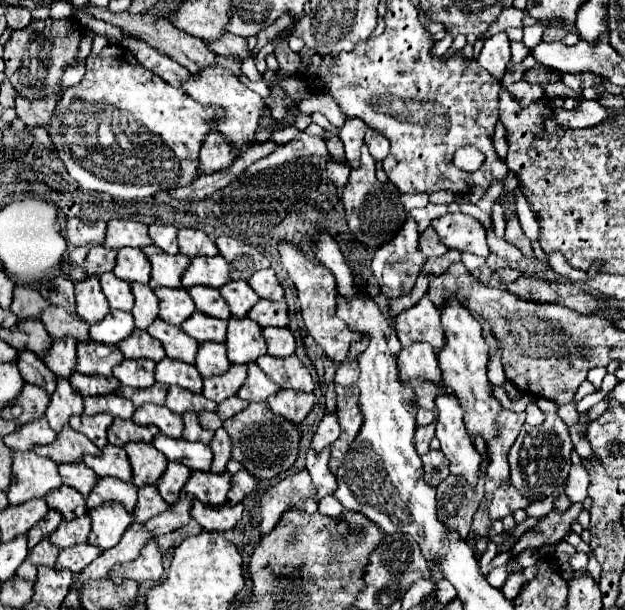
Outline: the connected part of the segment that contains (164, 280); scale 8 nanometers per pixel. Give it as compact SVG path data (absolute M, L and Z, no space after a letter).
M145 246L141 248L143 254L149 258L153 270L151 270L151 280L149 286L157 288L157 286L169 286L169 288L181 288L181 274L185 272L185 268L189 266L189 258L183 254L165 254L161 252L157 246Z

